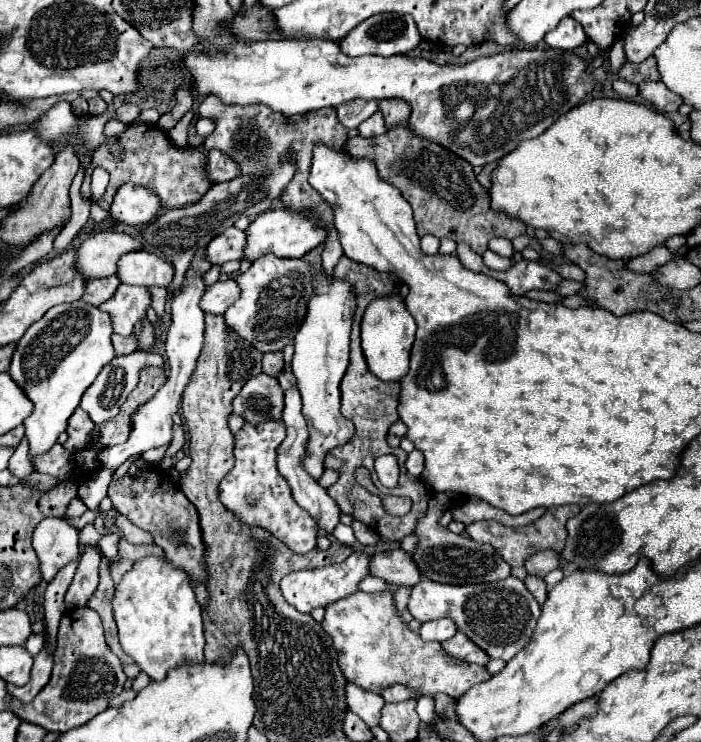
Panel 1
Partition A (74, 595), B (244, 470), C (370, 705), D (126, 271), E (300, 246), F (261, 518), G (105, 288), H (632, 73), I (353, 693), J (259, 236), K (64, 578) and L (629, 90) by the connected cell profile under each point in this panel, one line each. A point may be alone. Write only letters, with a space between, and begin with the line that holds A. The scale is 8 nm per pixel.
A
B F
C I
D
E J
G
H
K
L

